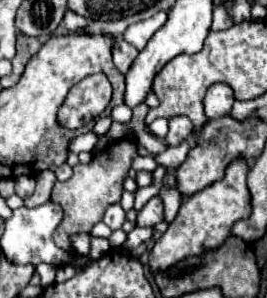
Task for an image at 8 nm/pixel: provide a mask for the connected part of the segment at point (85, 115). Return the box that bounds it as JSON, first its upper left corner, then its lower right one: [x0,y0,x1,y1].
[58,74,112,128]

